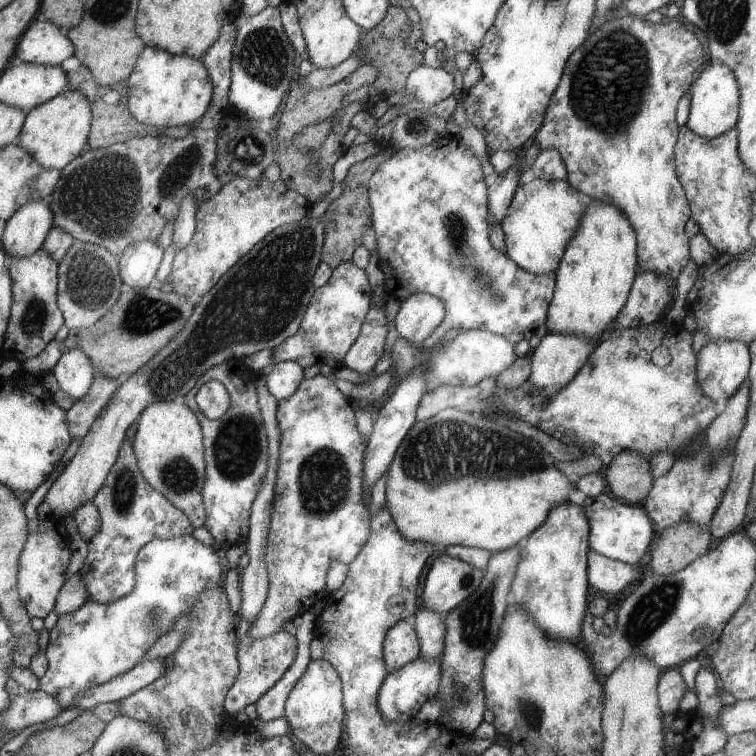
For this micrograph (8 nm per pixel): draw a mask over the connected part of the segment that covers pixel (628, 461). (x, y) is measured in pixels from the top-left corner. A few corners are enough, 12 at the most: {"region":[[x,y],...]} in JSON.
{"region":[[622,451],[603,473],[613,496],[642,506],[655,481],[649,460]]}

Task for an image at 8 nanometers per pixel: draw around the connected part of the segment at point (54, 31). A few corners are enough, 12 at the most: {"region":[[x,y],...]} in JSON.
{"region":[[36,21],[18,41],[17,61],[60,64],[74,43],[58,25]]}

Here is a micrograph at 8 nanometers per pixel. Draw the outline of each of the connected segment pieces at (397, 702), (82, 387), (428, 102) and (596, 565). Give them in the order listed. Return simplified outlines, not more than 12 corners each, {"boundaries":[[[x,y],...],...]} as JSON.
{"boundaries":[[[441,658],[389,673],[378,693],[388,720],[404,723],[437,694]],[[78,347],[50,370],[74,402],[88,396],[93,362]],[[420,65],[408,75],[406,94],[427,107],[454,92],[448,68]],[[590,549],[590,586],[610,597],[634,580],[634,568]]]}

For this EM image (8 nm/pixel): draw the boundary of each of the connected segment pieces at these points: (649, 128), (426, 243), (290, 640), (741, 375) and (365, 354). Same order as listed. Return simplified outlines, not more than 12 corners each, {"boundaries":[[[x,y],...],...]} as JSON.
{"boundaries":[[[620,16],[565,66],[534,144],[676,281],[690,206],[684,20]],[[460,137],[397,149],[369,182],[385,292],[450,329],[548,334],[556,274],[491,245]],[[247,634],[226,715],[244,711],[291,667],[297,638]],[[714,339],[697,353],[704,394],[724,404],[748,380],[749,345]],[[385,305],[369,310],[343,365],[371,374],[384,354]]]}

